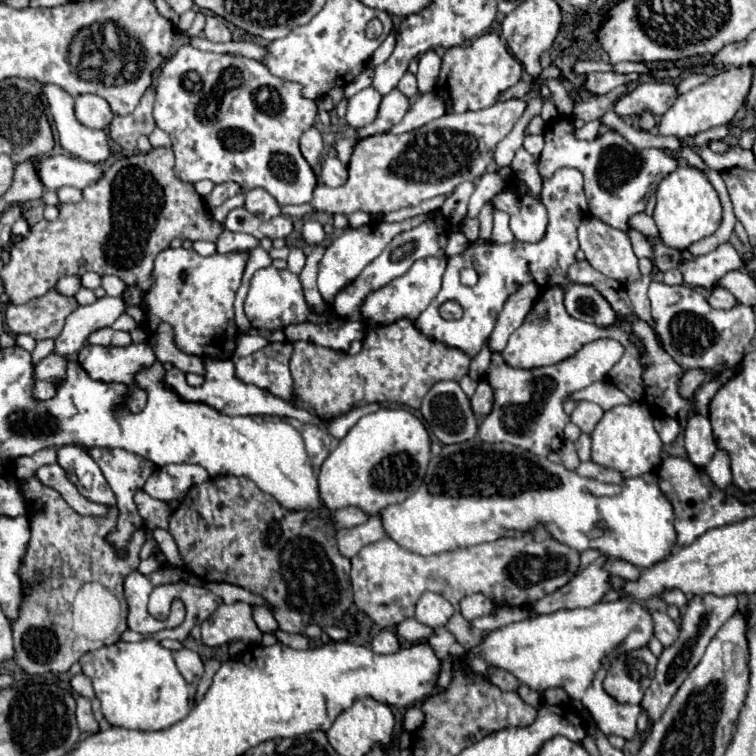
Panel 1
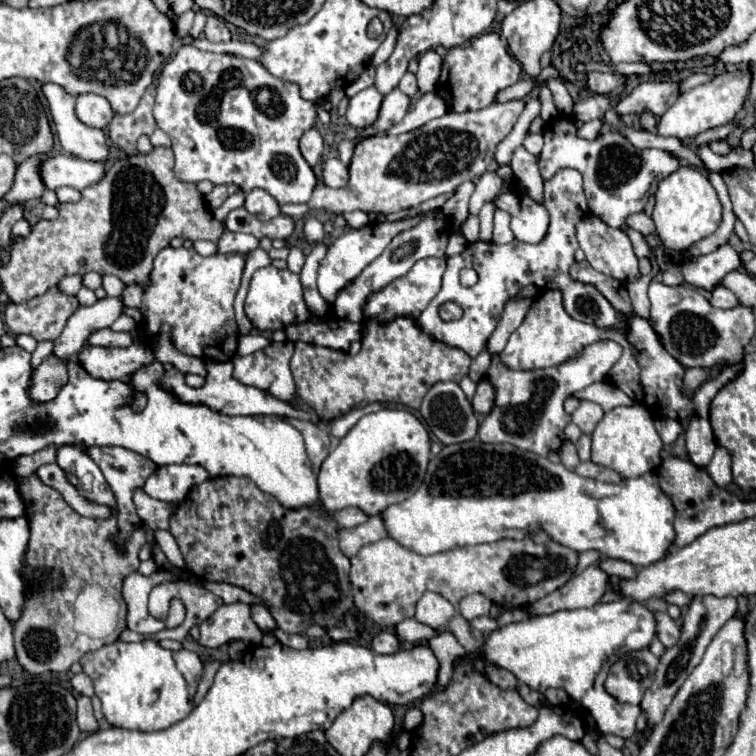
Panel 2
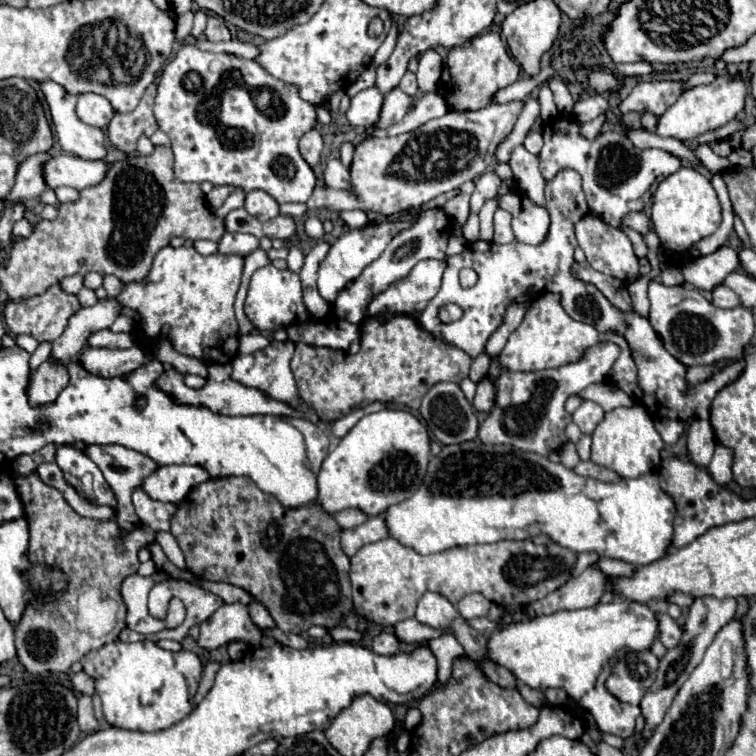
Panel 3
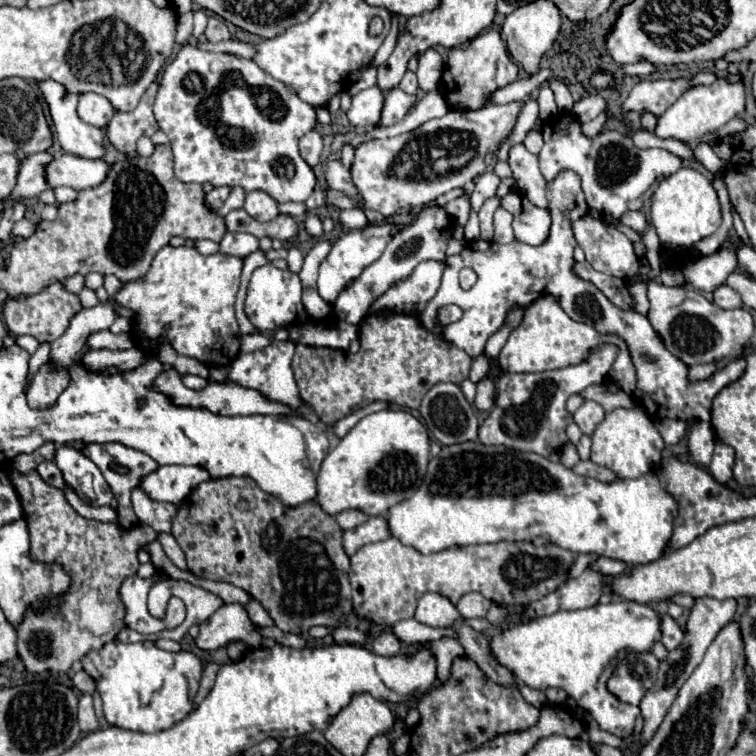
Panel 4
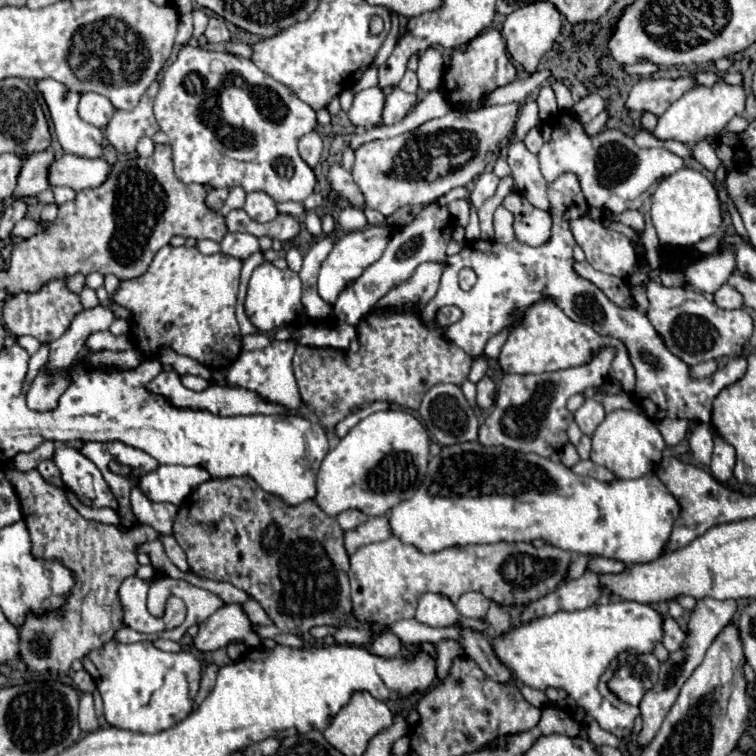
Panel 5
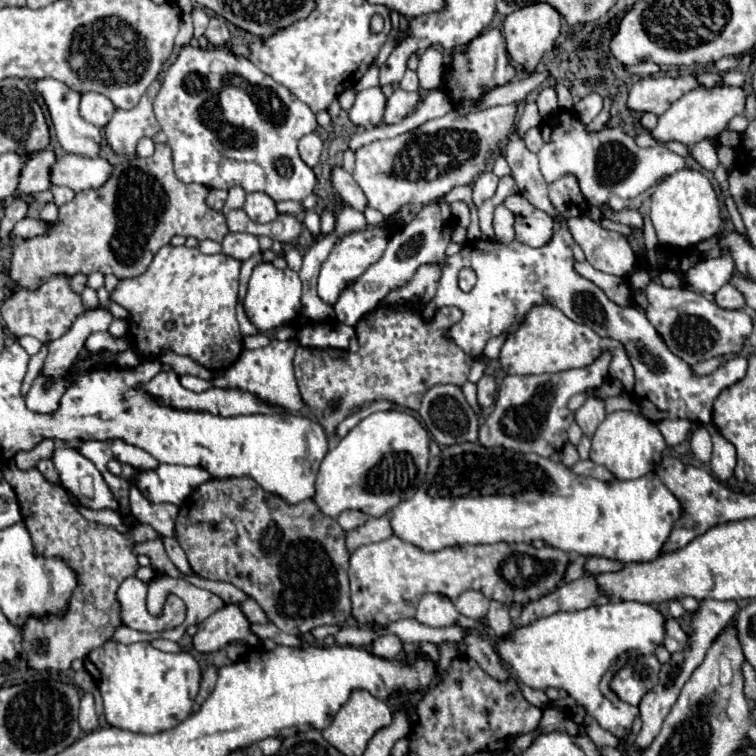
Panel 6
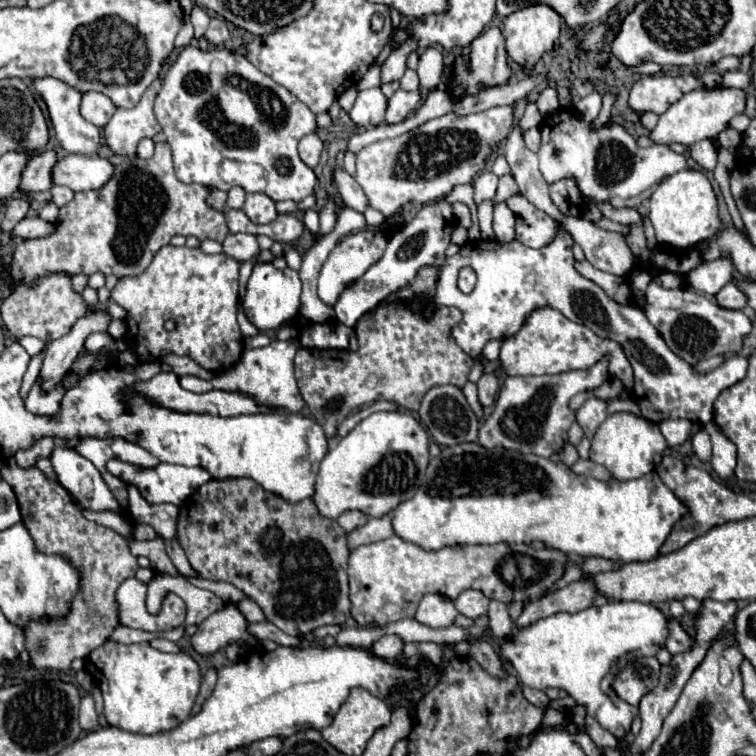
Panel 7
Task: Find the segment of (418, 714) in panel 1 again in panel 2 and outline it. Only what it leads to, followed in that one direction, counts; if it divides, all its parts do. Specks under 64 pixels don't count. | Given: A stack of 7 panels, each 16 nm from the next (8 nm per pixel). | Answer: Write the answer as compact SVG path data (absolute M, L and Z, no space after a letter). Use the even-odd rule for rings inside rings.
M408 708L406 718L404 718L404 728L412 732L416 726L420 726L420 720L422 720L422 712L418 708Z

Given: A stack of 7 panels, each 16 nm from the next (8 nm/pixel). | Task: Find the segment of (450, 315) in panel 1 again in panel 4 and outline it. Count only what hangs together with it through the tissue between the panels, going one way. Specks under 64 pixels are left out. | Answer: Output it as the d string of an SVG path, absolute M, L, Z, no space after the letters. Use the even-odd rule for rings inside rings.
M444 306L444 308L438 310L438 322L440 322L442 326L452 324L452 322L456 322L456 320L460 320L460 318L462 318L462 310L460 310L458 306Z

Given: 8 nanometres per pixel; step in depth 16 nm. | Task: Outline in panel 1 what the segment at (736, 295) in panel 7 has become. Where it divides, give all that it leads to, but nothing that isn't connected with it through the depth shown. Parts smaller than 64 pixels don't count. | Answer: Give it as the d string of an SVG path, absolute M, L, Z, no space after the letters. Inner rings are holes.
M716 286L708 298L708 304L712 308L734 308L738 304L736 296L732 296L732 292L728 292L726 288L720 288Z

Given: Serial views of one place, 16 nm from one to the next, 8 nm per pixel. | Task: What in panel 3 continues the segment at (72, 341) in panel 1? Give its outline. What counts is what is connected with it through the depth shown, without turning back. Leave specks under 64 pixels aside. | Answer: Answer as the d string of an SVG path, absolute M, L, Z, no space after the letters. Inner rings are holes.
M108 298L98 302L92 308L80 308L72 318L70 326L66 326L64 334L52 342L52 358L58 364L68 366L86 346L86 340L92 332L110 328L120 312L120 304L116 298Z

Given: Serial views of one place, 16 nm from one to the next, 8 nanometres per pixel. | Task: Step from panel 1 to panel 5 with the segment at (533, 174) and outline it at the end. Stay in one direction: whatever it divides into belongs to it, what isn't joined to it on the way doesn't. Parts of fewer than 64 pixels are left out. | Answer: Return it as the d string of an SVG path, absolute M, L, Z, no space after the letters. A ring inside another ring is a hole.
M512 140L512 142L508 144L506 162L508 162L510 168L512 168L512 178L516 180L516 186L518 186L518 190L520 190L520 194L522 194L526 200L530 200L536 208L546 210L546 212L552 214L548 196L546 196L548 184L546 184L544 176L540 174L536 154L532 154L532 152L524 146L524 142Z

